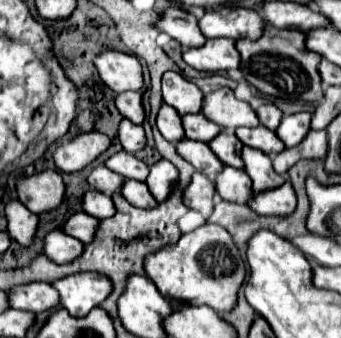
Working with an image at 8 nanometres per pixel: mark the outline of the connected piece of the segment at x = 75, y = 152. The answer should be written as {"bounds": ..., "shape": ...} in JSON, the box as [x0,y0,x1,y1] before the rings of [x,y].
{"bounds":[53,133,111,173],"shape":[[[83,133],[71,141],[65,141],[55,149],[53,159],[55,165],[65,173],[77,173],[93,163],[101,153],[105,153],[111,145],[111,139],[103,133]]]}

